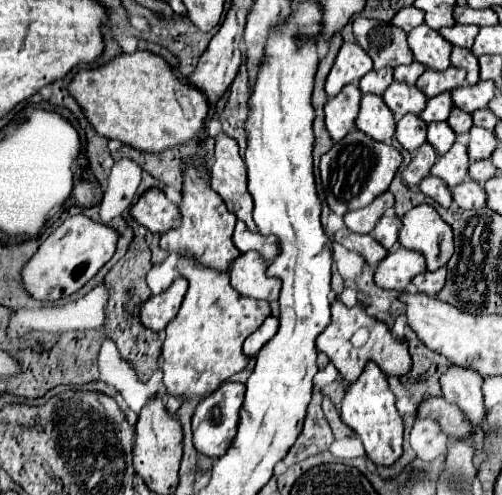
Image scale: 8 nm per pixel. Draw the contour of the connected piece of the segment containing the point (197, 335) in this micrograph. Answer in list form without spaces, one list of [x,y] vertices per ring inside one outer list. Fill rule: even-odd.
[[[179,258],[177,268],[181,270],[181,276],[189,280],[189,290],[177,318],[165,328],[163,382],[171,396],[189,402],[209,396],[209,392],[217,390],[225,380],[249,364],[251,358],[245,356],[243,342],[263,324],[271,314],[271,308],[269,302],[245,298],[231,288],[227,272],[217,274],[215,270],[197,266],[189,258]]]

